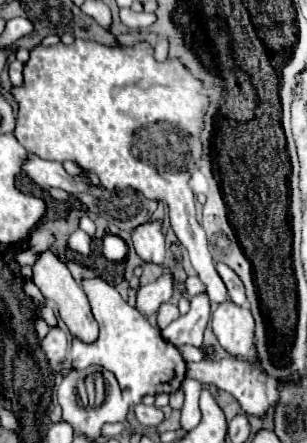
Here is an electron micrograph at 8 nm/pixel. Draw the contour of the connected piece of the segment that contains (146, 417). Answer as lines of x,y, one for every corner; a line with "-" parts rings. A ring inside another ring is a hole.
140,403
140,405
134,407
134,415
136,415
136,419
138,419
140,425
152,425
152,427
154,427
154,425
158,425
158,423
164,421
162,409
158,409
158,407
154,407
154,405
144,405
144,403

